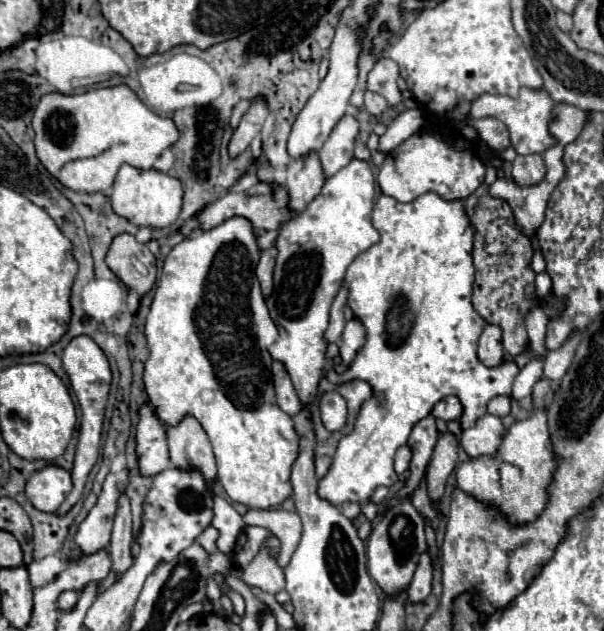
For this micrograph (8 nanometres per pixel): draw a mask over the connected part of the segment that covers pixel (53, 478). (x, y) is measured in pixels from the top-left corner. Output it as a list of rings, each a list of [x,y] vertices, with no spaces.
[[[53,465],[33,473],[33,477],[29,477],[29,485],[25,487],[25,495],[29,497],[33,507],[43,513],[55,513],[69,491],[71,491],[69,471]]]

